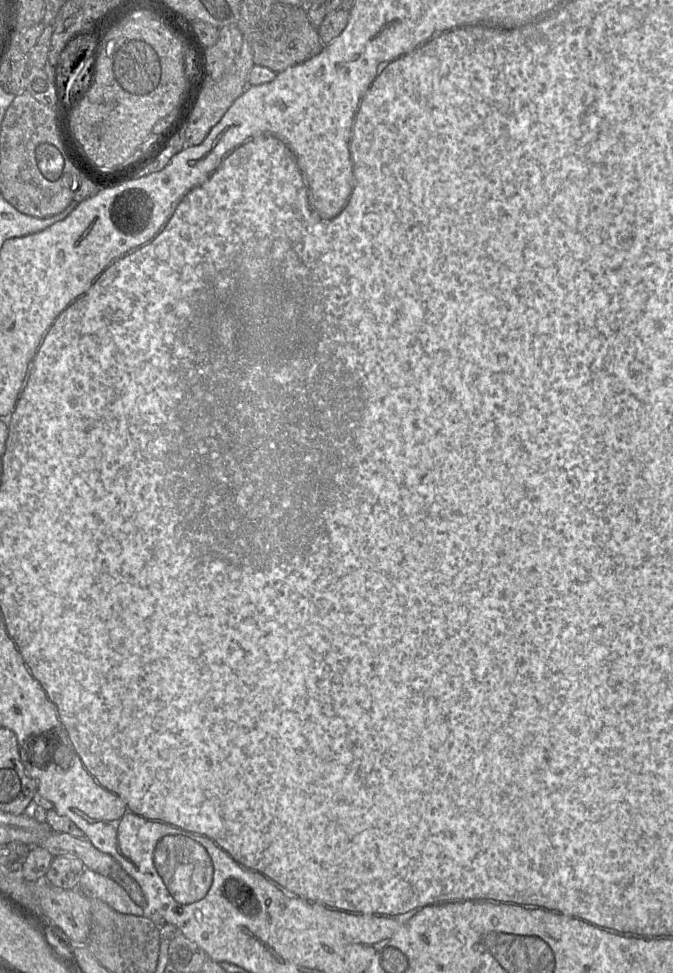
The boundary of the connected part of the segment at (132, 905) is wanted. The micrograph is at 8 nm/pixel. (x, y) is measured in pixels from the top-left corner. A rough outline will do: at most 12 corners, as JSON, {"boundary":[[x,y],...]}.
{"boundary":[[85,869],[76,888],[121,914],[144,910],[110,877]]}

